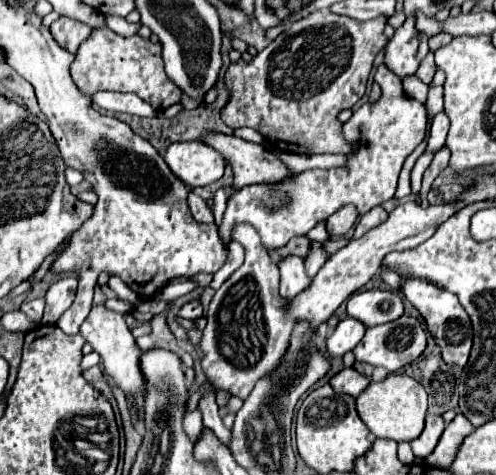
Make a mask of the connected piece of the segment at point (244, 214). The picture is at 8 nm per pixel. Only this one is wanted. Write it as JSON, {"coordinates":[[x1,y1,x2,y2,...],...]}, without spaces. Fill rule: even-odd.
{"coordinates":[[384,63,378,65,376,83,382,87,382,95,374,103,364,103,342,125,344,139,354,145,354,151,346,155,346,165,336,169,308,169,286,177,276,183,254,183,236,189,228,201,218,235,222,241,232,241,232,231,240,223,252,225,262,245,270,255,276,255,292,237,306,235,316,223,328,219,344,205,354,205,358,215,368,213,372,207,382,205,394,197,398,173,404,159,422,143,426,131,426,109,420,101,406,97,402,81]]}

